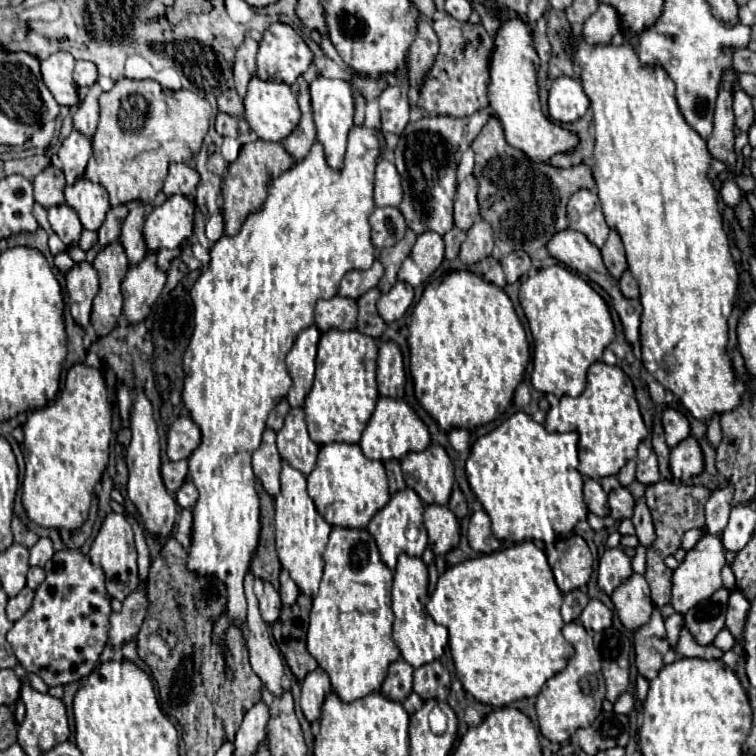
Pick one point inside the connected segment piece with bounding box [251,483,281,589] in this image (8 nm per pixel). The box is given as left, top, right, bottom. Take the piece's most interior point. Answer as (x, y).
(266, 566)

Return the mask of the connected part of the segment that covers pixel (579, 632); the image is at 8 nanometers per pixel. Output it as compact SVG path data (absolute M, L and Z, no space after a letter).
M571 621L565 625L563 635L575 647L575 655L563 671L547 679L535 705L539 731L553 743L565 743L577 729L591 725L591 721L601 713L601 703L605 699L605 681L600 673L602 657L594 644L593 633L583 629L579 621Z

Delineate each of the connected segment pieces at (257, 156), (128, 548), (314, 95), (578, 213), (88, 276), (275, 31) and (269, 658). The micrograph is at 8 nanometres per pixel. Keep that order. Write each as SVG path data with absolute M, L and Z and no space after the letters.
M251 141L245 143L237 161L229 165L229 173L223 181L223 219L225 219L225 235L233 237L239 233L243 221L247 215L259 211L263 207L263 201L267 199L267 189L275 177L285 173L295 165L293 157L283 149L281 143L269 143L269 141Z
M119 513L107 515L107 519L103 521L103 525L99 529L99 535L95 537L95 541L91 545L89 559L91 559L93 565L99 565L105 571L107 593L109 593L111 599L123 601L139 585L139 577L137 577L137 551L135 551L135 543L133 543L133 529L131 529L131 525L127 523L127 519L123 515L119 515Z
M317 77L311 83L311 107L313 107L313 121L317 129L317 141L325 149L325 159L331 169L341 171L347 147L347 135L353 127L353 99L351 99L351 85L343 79L325 79Z
M589 189L575 191L567 203L567 219L569 227L581 231L593 245L603 247L607 241L609 225L605 223L597 193L591 193Z
M79 263L67 273L67 293L69 293L69 313L73 321L87 329L89 327L89 315L91 315L91 303L95 299L95 293L99 291L97 271L89 263Z
M273 23L267 27L263 33L263 39L259 43L259 53L257 53L257 77L263 81L283 81L283 83L293 83L299 75L307 71L307 67L313 61L311 49L305 45L305 41L289 27L283 23Z
M251 573L245 577L245 595L247 595L247 603L249 603L245 643L249 649L249 657L251 657L251 667L263 681L265 689L269 693L275 693L275 697L279 697L279 693L285 691L281 685L283 661L281 661L277 647L271 643L269 625L259 615L259 603L253 593L253 575Z

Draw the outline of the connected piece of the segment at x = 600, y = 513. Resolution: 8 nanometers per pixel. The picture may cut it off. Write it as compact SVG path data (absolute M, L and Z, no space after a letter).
M593 479L585 481L585 503L591 513L597 517L607 517L609 515L609 505L607 505L607 493L601 489L601 485Z

